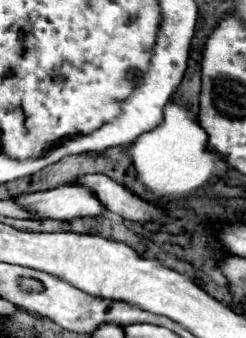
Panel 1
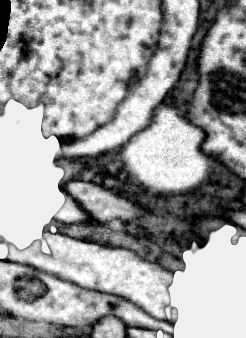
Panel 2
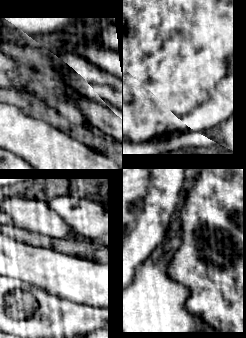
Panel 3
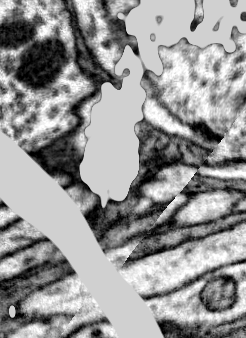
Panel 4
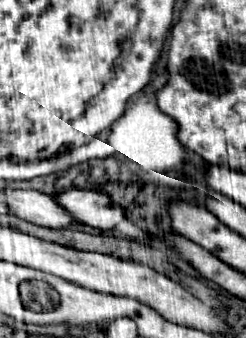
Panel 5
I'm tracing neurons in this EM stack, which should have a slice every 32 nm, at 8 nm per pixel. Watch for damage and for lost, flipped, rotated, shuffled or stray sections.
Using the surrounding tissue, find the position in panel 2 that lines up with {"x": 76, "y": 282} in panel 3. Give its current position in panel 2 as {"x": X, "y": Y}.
{"x": 82, "y": 267}

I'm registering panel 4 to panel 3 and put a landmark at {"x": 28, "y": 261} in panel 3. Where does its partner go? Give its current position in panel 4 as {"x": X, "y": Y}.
{"x": 208, "y": 250}

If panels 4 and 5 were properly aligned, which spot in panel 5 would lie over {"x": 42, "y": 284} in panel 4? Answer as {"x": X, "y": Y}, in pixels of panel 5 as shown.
{"x": 214, "y": 303}

